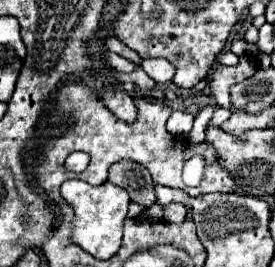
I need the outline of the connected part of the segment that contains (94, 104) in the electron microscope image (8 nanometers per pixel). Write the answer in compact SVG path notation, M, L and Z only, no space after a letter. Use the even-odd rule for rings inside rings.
M82 80L76 82L66 82L55 93L53 108L48 112L47 128L43 132L44 140L41 144L40 151L37 149L34 153L36 162L32 171L34 184L42 188L42 192L48 198L48 204L54 204L60 212L60 232L70 232L72 230L72 210L70 206L62 200L60 196L60 184L64 180L84 180L88 184L104 184L108 178L108 168L122 160L130 158L144 168L150 170L152 178L156 184L170 186L170 188L180 188L188 196L202 196L208 192L234 192L236 182L230 178L230 174L218 164L216 150L204 142L200 146L188 144L184 138L176 138L166 132L166 120L172 114L172 108L164 104L162 100L150 100L140 94L134 94L134 104L138 110L138 116L132 124L118 120L106 106L104 102L96 96L92 88L88 88ZM70 152L88 152L90 164L82 174L74 174L64 170L64 158ZM190 156L204 156L206 166L204 166L204 178L196 188L188 188L182 182L182 166Z

